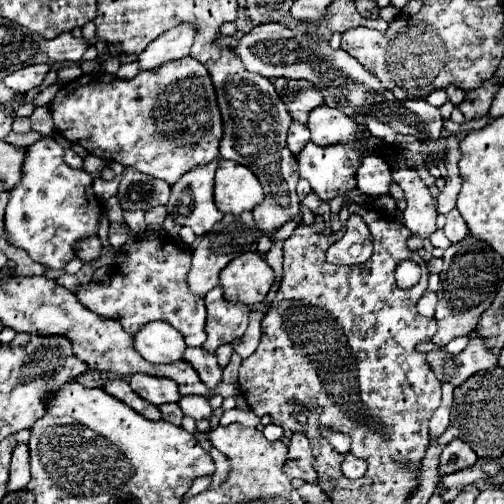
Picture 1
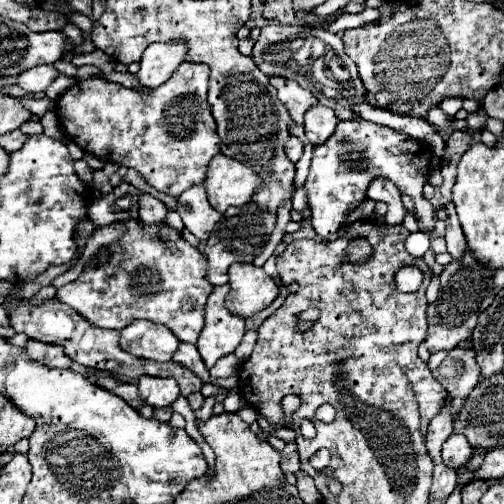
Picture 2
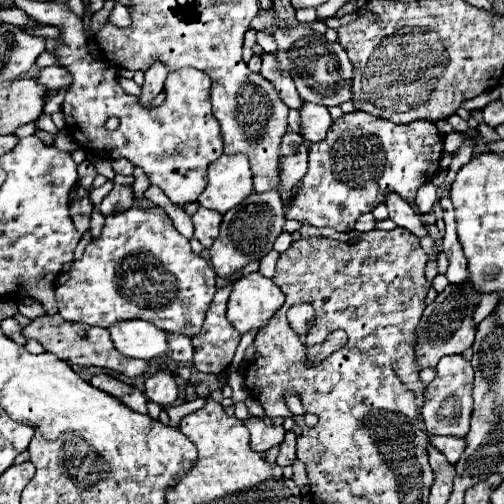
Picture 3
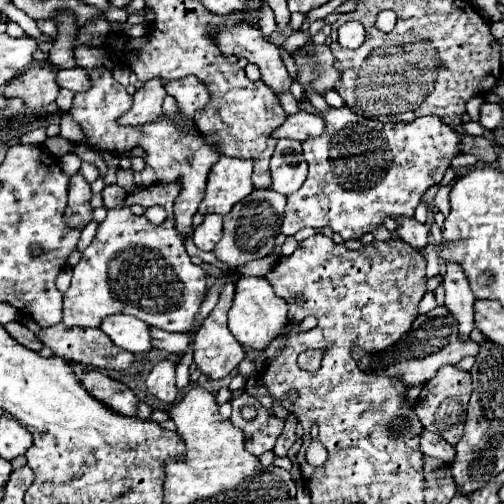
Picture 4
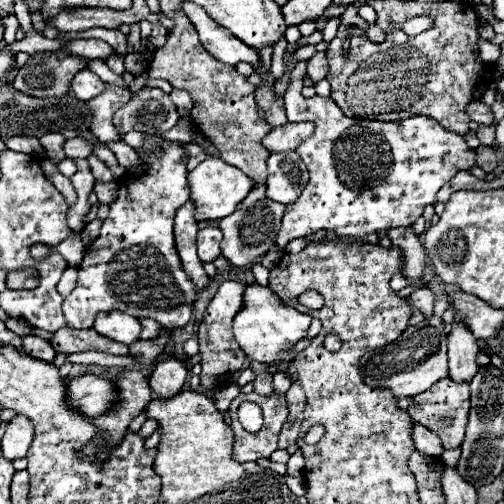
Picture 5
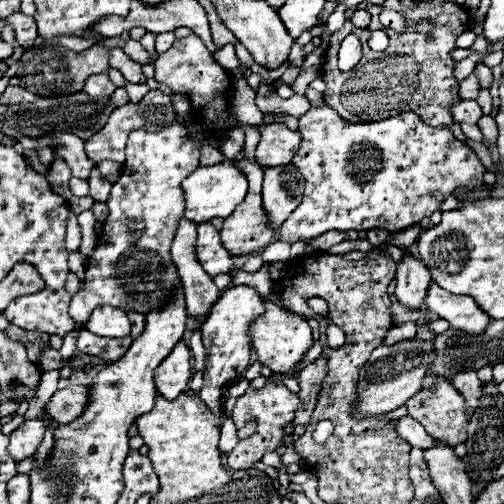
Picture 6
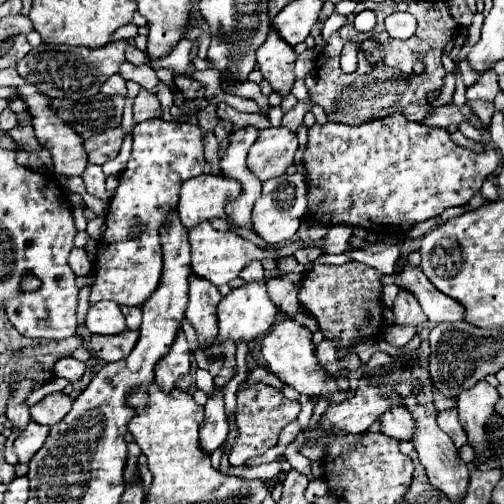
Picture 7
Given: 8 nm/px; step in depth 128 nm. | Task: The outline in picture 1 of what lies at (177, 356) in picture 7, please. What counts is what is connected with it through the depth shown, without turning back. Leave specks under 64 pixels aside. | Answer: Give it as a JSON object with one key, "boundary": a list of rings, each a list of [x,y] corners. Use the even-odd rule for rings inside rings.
{"boundary":[[[134,374],[130,378],[130,386],[140,398],[144,398],[146,402],[150,402],[154,406],[162,406],[166,402],[178,402],[180,400],[178,386],[170,378],[156,378],[156,376],[148,376],[148,374]]]}

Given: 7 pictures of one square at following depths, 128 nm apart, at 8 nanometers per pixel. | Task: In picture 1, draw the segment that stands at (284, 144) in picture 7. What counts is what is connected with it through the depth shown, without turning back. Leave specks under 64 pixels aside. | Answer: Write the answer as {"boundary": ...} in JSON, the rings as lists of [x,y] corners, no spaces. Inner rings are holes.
{"boundary":[[[326,104],[310,112],[308,128],[312,132],[312,142],[318,146],[356,142],[364,136],[364,132],[368,132],[364,124],[358,124],[354,118]]]}

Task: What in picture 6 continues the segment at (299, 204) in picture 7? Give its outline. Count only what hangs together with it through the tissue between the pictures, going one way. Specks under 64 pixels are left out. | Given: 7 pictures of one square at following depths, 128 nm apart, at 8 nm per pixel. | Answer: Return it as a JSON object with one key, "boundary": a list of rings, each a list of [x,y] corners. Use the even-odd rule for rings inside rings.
{"boundary":[[[284,164],[280,168],[264,168],[262,202],[272,228],[278,228],[300,204],[302,190],[304,178],[294,164]]]}

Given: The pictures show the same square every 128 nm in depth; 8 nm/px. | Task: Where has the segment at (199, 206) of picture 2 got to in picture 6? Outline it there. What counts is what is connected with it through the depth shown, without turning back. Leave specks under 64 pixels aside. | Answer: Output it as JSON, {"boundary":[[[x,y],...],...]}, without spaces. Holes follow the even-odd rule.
{"boundary":[[[210,222],[198,224],[196,258],[210,276],[220,274],[220,272],[230,272],[232,268],[232,256],[222,246],[220,232]]]}

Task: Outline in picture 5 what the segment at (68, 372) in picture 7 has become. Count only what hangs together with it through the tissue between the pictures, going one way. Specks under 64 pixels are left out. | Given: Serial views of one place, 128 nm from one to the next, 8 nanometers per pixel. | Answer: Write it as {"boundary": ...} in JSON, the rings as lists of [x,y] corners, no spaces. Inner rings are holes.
{"boundary":[[[22,336],[22,344],[24,344],[24,352],[30,354],[30,356],[34,356],[34,358],[52,362],[52,358],[56,356],[56,352],[50,346],[50,342],[42,340],[38,336]]]}

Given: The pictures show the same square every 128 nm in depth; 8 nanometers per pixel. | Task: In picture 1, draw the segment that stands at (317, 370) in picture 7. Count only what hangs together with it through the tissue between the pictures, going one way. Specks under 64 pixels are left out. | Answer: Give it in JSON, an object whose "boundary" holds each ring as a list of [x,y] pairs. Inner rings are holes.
{"boundary":[[[252,250],[240,254],[236,260],[232,260],[232,264],[224,268],[224,272],[220,272],[220,286],[224,288],[224,298],[228,298],[230,302],[242,302],[246,306],[252,306],[254,302],[262,302],[272,282],[274,282],[272,268],[258,252],[252,252]]]}

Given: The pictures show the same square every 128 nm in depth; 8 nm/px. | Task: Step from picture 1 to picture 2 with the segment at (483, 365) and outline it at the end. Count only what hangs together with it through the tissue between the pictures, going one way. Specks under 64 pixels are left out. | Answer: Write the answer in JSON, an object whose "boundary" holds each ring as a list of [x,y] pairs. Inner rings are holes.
{"boundary":[[[454,348],[430,354],[428,368],[452,398],[452,416],[460,412],[464,398],[480,378],[480,366],[476,364],[474,354],[472,348]]]}

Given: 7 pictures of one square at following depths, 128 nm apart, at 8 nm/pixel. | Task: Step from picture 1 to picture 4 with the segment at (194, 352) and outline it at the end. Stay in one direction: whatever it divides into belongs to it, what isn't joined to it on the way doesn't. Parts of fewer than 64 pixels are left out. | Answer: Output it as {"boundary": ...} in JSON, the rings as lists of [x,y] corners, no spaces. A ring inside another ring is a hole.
{"boundary":[[[152,328],[152,340],[154,348],[164,350],[168,354],[184,354],[190,346],[190,334],[178,334],[178,332],[164,332],[160,328]]]}

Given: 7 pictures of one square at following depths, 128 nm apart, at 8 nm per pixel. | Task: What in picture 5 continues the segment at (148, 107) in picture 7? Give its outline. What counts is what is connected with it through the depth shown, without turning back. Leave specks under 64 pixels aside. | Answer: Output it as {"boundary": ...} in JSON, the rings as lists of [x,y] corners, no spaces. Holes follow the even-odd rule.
{"boundary":[[[88,60],[88,70],[92,70],[96,76],[100,76],[104,82],[110,82],[110,84],[116,84],[116,86],[126,86],[122,76],[114,74],[104,60]]]}

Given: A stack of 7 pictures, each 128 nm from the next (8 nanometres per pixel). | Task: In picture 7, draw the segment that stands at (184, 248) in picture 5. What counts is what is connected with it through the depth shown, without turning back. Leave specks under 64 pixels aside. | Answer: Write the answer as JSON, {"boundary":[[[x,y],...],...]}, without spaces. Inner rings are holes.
{"boundary":[[[190,274],[190,302],[186,308],[186,320],[196,328],[200,346],[206,346],[216,336],[216,306],[222,294],[212,282]]]}

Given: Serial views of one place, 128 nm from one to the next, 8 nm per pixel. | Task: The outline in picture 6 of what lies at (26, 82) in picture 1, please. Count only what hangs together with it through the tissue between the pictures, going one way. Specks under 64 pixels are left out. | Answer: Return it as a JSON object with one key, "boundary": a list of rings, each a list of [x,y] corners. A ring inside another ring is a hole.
{"boundary":[[[96,74],[96,76],[88,76],[82,92],[86,92],[92,98],[102,98],[102,96],[110,96],[116,90],[116,86],[110,82],[108,74]]]}

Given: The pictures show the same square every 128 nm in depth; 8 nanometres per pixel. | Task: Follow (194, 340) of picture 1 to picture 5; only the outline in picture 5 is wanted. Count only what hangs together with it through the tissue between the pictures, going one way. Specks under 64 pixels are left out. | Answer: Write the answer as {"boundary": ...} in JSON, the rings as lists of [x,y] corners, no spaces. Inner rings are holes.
{"boundary":[[[152,136],[146,138],[144,150],[146,150],[146,160],[142,160],[142,166],[136,170],[128,170],[120,178],[118,198],[110,206],[110,214],[102,224],[100,236],[86,248],[86,256],[78,268],[76,288],[70,292],[70,296],[62,304],[64,318],[70,328],[92,328],[98,312],[112,312],[112,310],[122,310],[136,318],[152,318],[160,322],[162,328],[166,330],[184,328],[192,318],[192,308],[198,292],[190,276],[182,268],[182,262],[174,244],[174,234],[172,234],[174,214],[190,198],[190,188],[186,180],[188,176],[186,154],[182,150],[182,144],[160,142]],[[156,144],[166,150],[162,158],[156,158],[152,154],[152,146]]]}

